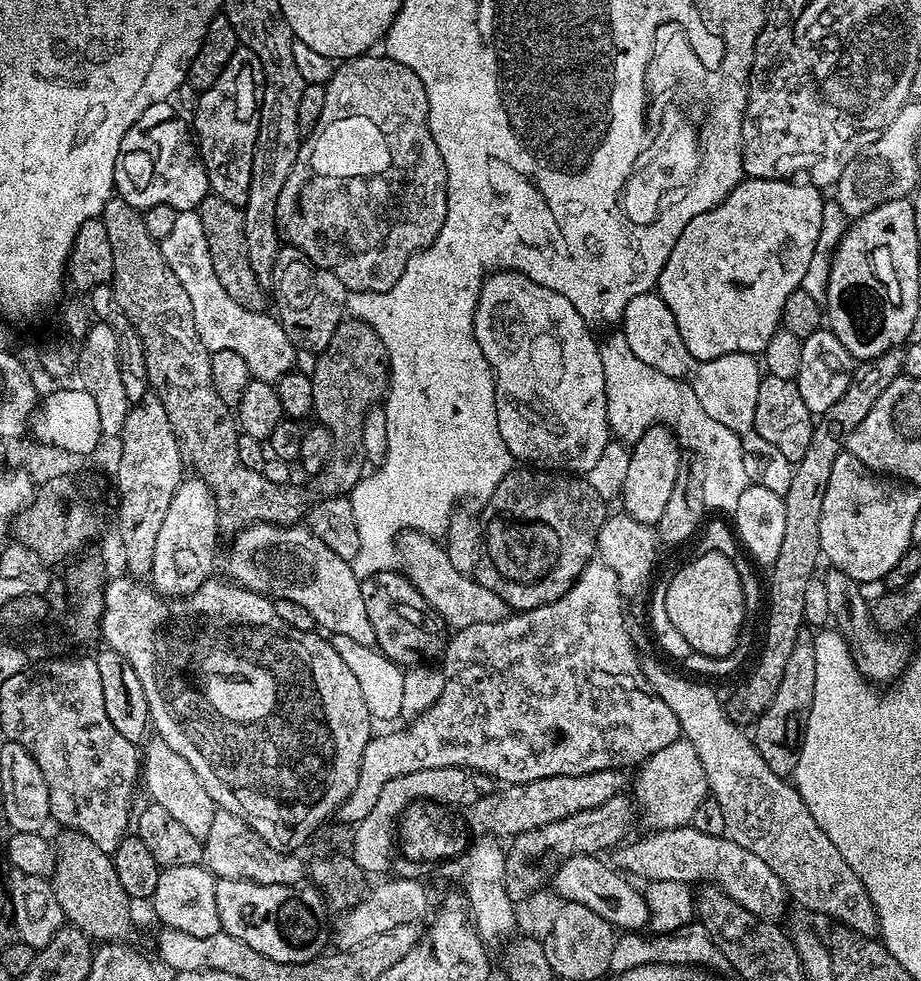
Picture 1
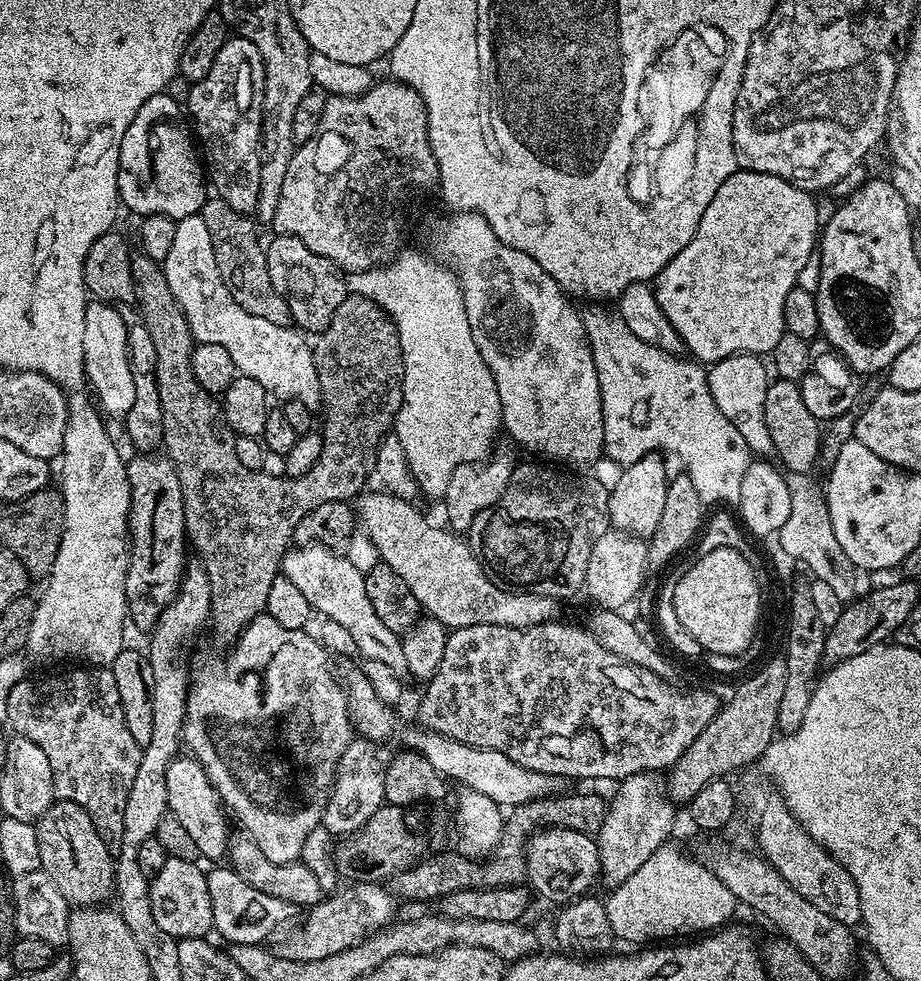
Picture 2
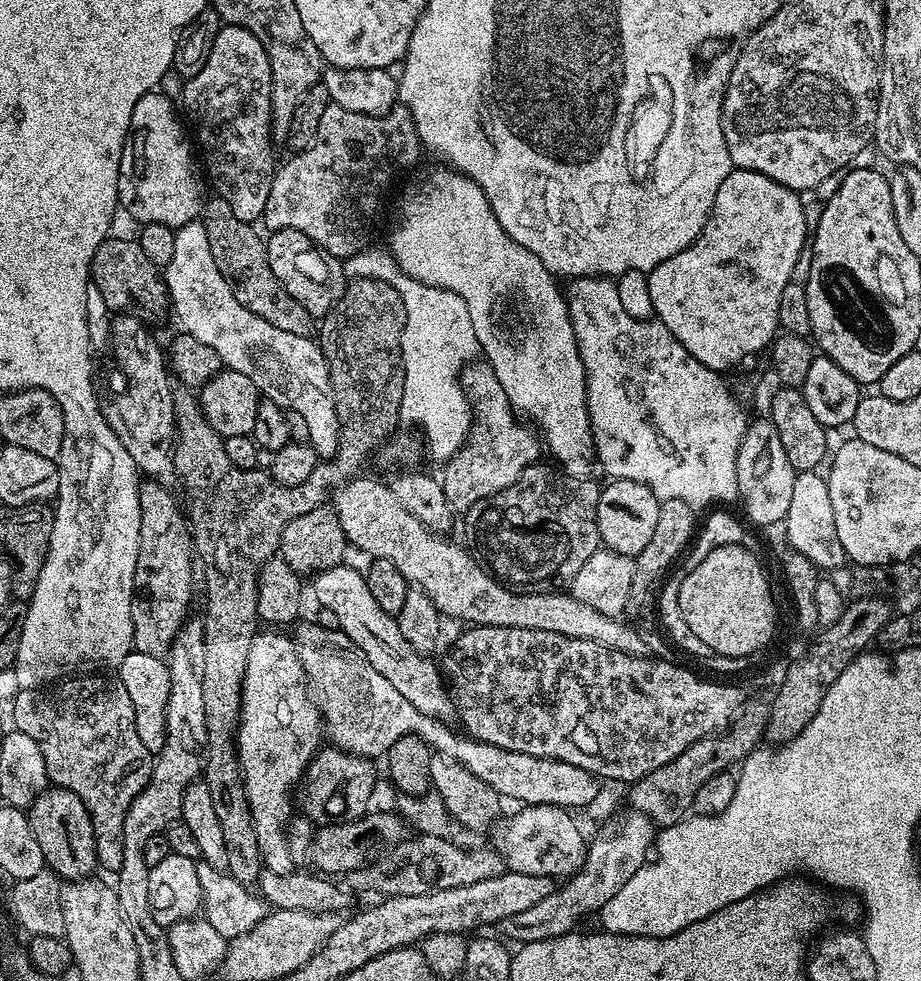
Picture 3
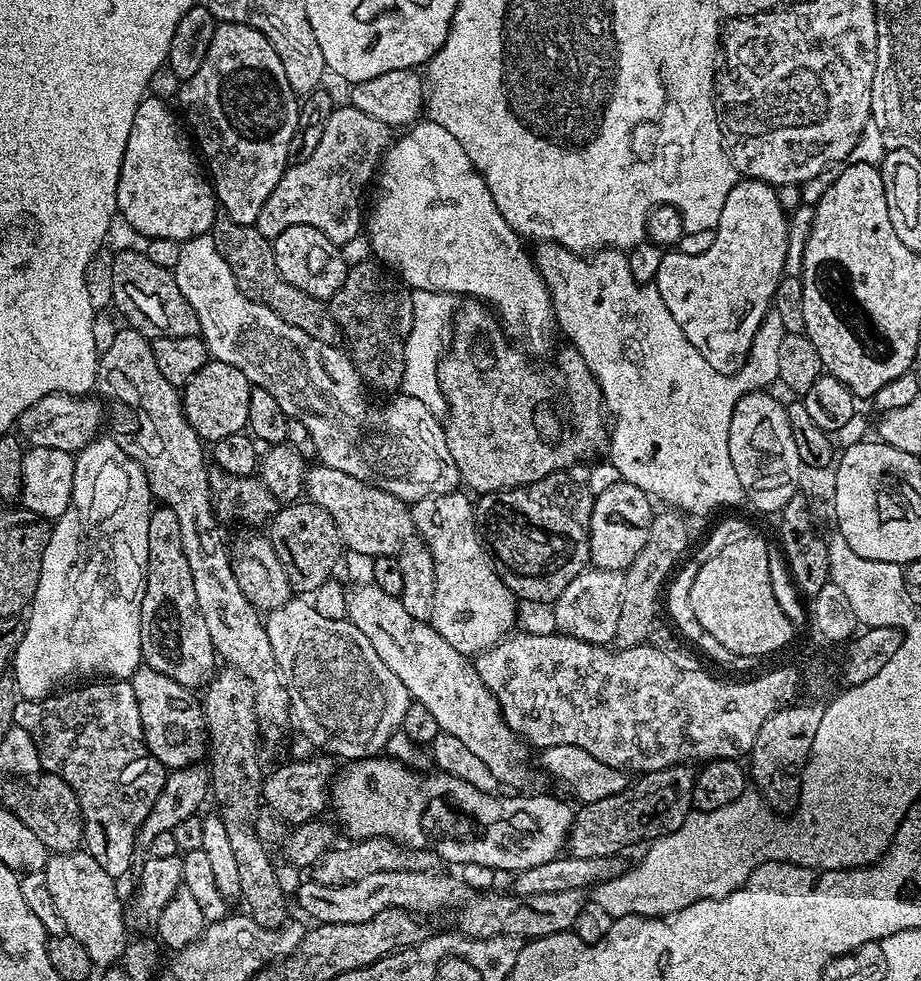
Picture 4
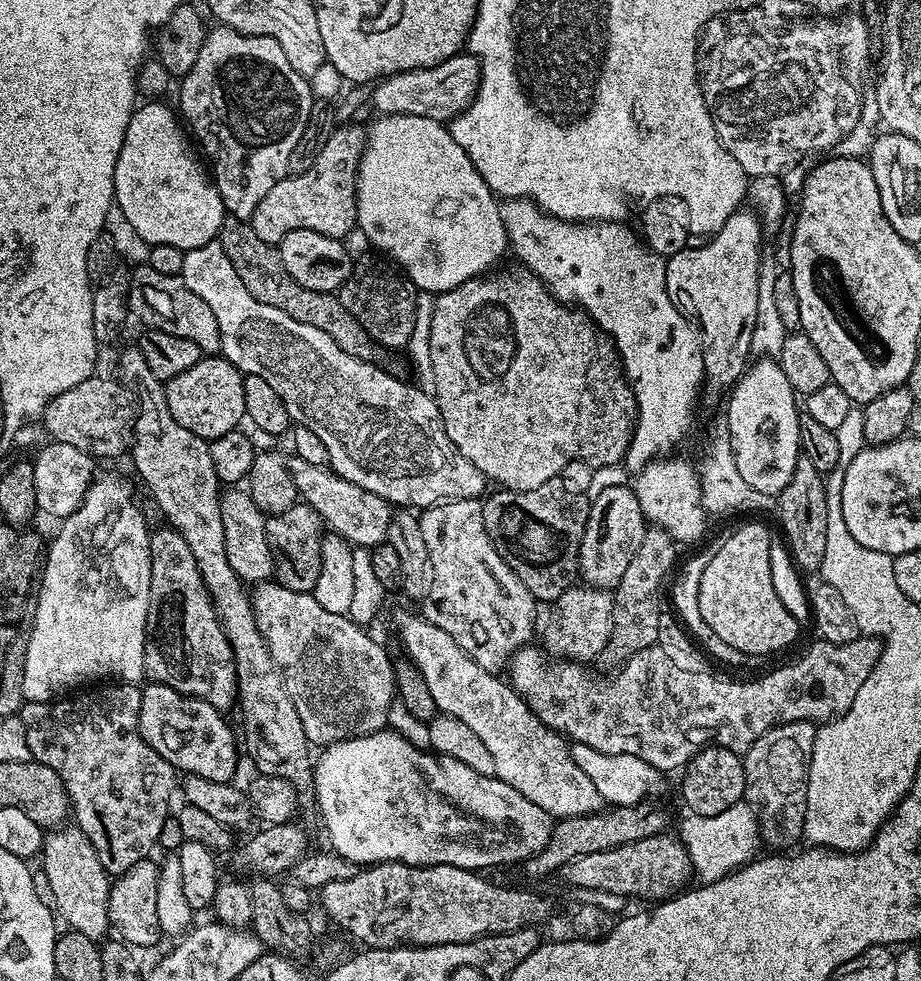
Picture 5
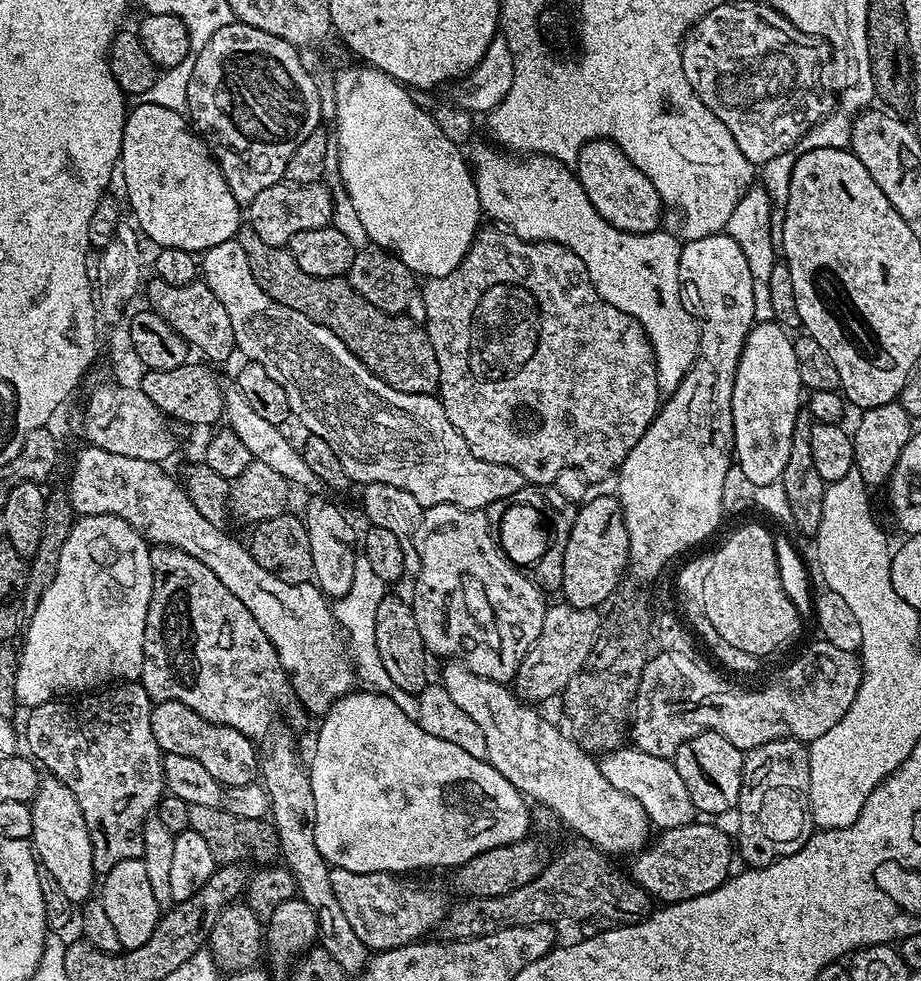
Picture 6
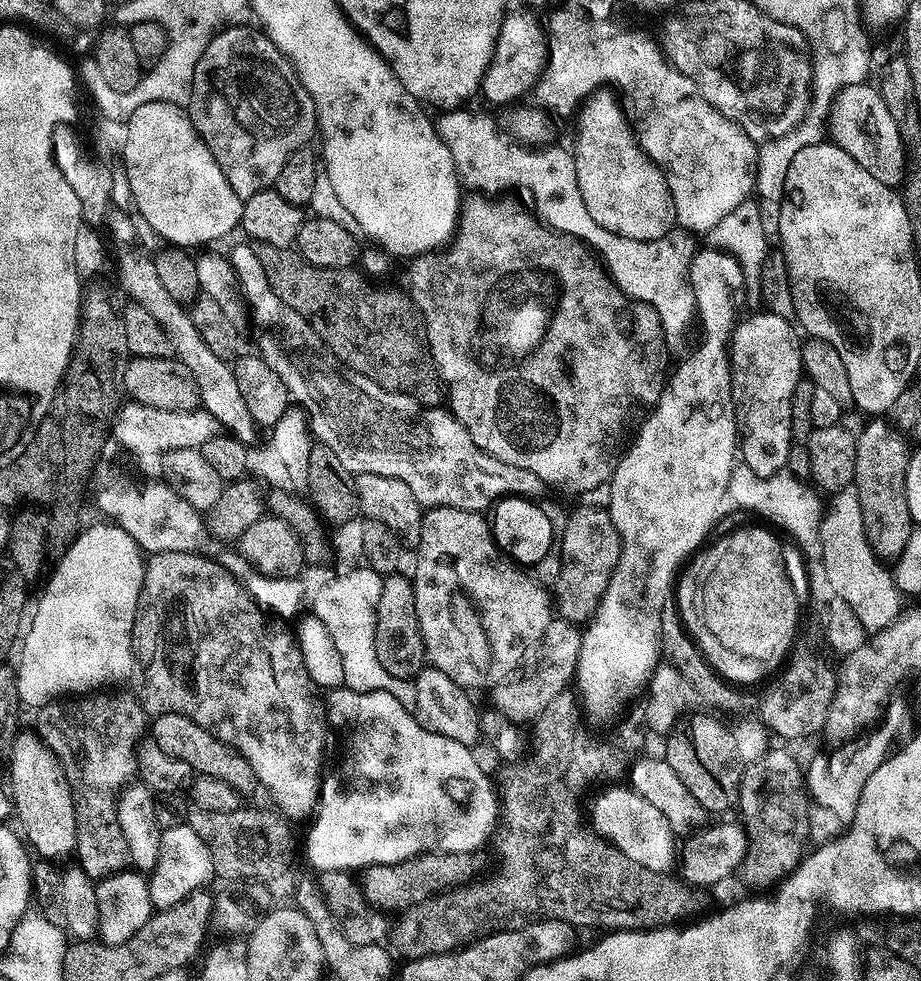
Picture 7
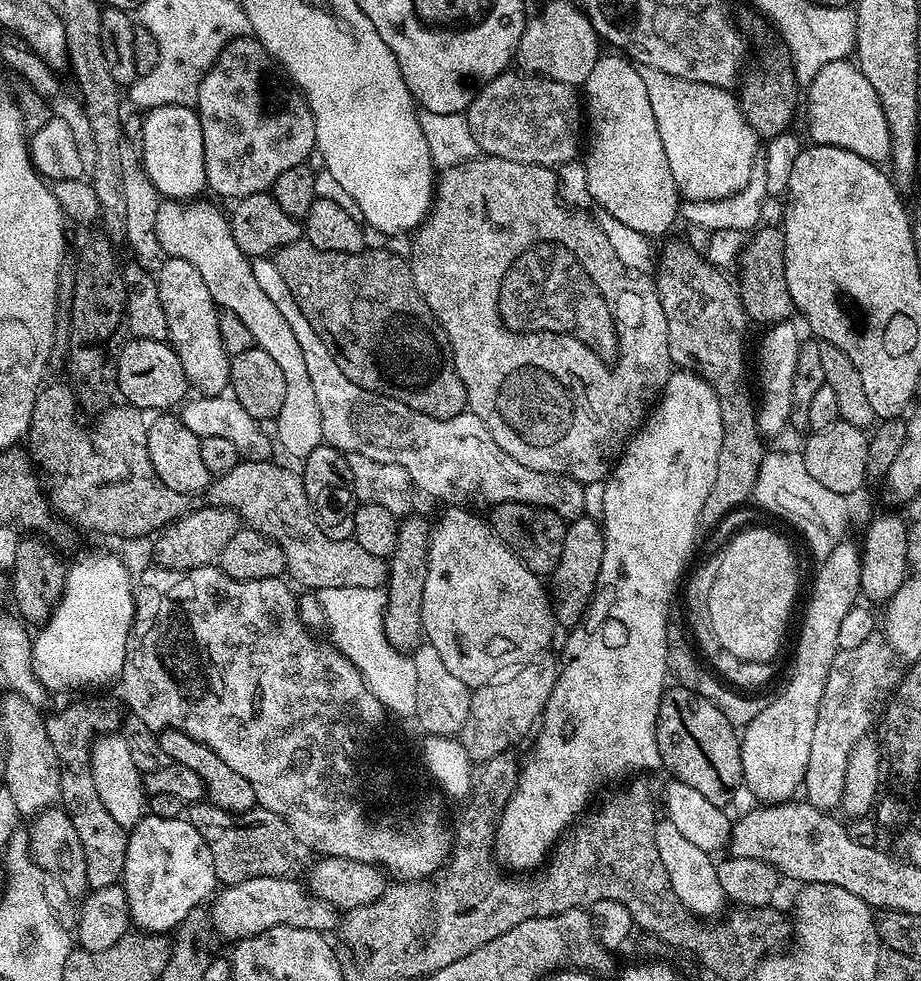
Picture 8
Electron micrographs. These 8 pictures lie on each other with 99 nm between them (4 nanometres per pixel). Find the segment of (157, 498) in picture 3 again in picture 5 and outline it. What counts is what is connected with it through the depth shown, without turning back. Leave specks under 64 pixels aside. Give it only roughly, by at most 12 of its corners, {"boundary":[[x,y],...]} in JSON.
{"boundary":[[148,537],[149,681],[218,709],[236,663],[190,546]]}

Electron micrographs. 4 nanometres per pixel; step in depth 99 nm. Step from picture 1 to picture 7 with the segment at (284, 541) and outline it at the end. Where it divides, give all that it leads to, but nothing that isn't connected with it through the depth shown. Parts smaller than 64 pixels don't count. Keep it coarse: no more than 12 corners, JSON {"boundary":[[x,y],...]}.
{"boundary":[[608,786],[591,827],[628,858],[667,873],[678,836],[631,787]]}

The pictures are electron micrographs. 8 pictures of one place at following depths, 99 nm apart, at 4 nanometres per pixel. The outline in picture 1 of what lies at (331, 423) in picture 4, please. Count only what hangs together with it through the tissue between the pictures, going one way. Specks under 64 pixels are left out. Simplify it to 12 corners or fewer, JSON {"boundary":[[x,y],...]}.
{"boundary":[[199,211],[159,245],[209,353],[275,382],[298,349],[279,319],[238,306],[210,262]]}

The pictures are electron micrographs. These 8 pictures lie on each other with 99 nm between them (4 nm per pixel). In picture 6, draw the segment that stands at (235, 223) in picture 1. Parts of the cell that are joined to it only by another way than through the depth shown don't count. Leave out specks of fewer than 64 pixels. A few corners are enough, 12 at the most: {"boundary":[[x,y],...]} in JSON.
{"boundary":[[252,228],[234,238],[259,288],[335,334],[386,386],[431,396],[428,329],[314,278]]}

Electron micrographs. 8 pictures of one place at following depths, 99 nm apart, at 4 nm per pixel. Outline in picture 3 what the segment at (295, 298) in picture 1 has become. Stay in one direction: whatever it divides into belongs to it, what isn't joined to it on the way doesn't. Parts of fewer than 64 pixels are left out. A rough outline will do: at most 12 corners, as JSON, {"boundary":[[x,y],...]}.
{"boundary":[[302,230],[266,243],[290,298],[323,318],[344,293],[341,257]]}

